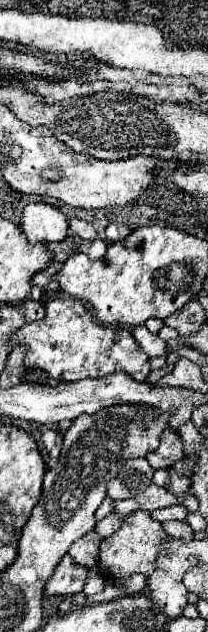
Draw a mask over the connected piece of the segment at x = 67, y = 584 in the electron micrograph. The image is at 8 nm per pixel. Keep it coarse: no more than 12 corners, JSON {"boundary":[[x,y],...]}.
{"boundary":[[70,555],[56,565],[44,595],[72,597],[84,589],[88,569]]}

